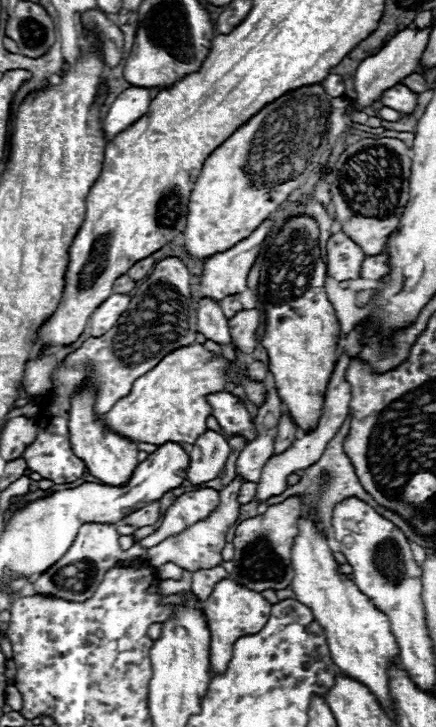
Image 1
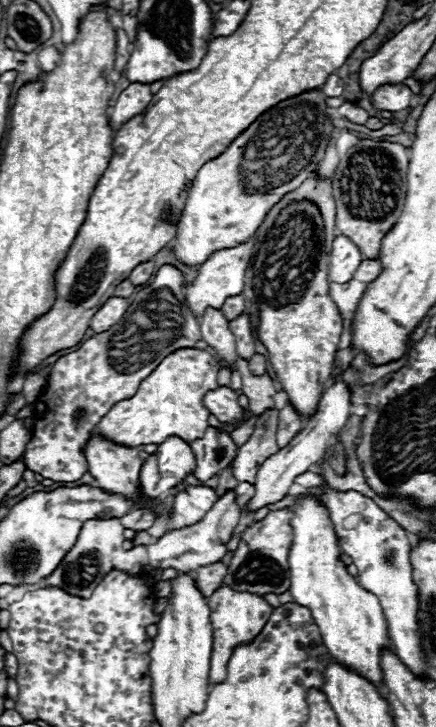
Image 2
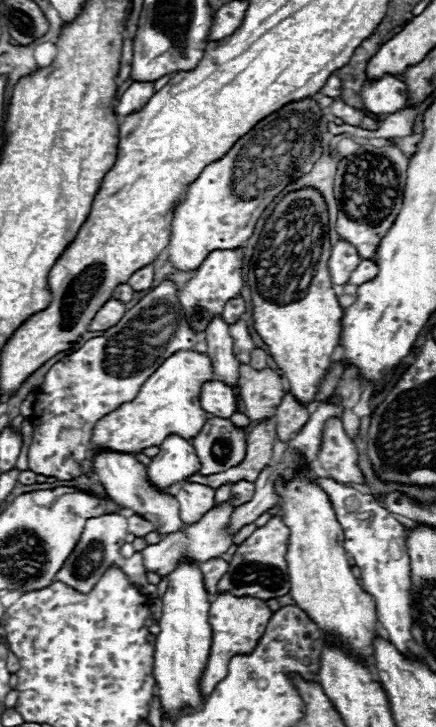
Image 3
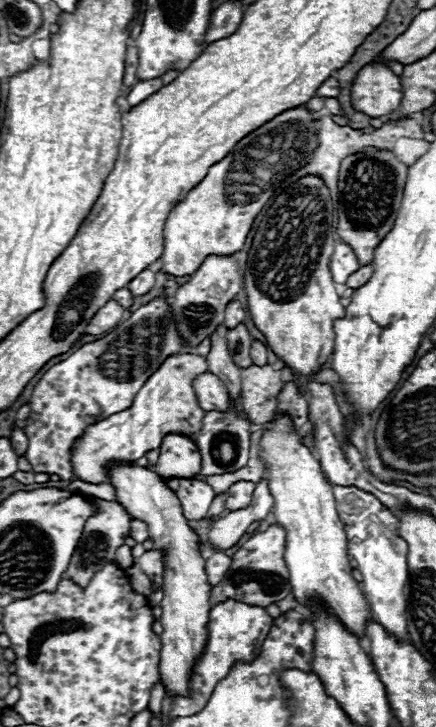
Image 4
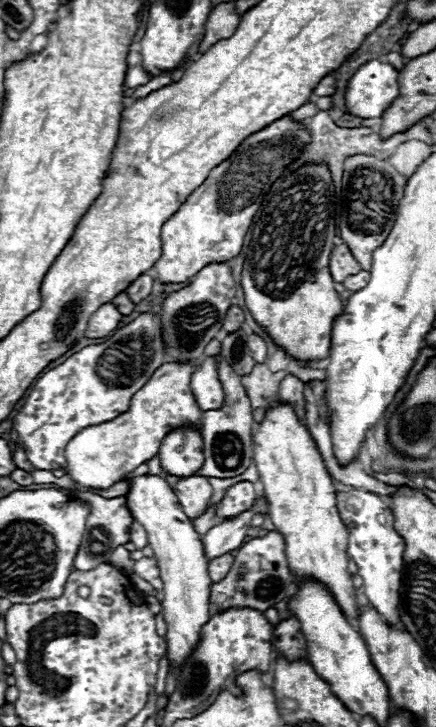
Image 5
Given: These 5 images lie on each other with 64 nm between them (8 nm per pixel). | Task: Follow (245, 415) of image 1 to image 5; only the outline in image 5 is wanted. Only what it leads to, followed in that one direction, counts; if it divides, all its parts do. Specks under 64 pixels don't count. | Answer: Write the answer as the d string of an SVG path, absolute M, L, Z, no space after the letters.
M202 358L202 366L192 374L190 386L200 410L218 410L224 404L224 388L218 380L212 358Z

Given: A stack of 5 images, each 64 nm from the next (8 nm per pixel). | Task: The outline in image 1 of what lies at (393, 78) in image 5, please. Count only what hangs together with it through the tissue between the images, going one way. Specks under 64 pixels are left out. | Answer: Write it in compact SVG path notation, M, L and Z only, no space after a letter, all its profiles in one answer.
M396 84L396 86L388 88L388 90L382 94L380 102L382 102L384 106L388 106L388 108L400 112L400 114L410 116L410 114L416 112L418 94L412 92L412 90L410 90L408 86L404 86L404 84Z

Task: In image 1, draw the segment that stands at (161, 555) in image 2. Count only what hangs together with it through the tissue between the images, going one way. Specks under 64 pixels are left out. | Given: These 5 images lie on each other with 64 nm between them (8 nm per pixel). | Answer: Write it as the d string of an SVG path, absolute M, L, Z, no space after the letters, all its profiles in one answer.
M236 476L226 488L220 490L220 506L218 506L218 510L212 514L212 518L208 518L208 520L204 520L204 522L196 522L196 524L190 526L188 530L184 530L184 532L180 532L180 534L176 534L176 536L170 536L170 538L166 538L164 542L160 542L158 546L150 548L150 550L146 552L148 562L150 562L152 566L162 566L164 562L176 562L178 566L182 566L182 568L186 568L186 570L190 570L190 572L218 566L218 564L222 562L220 552L222 552L222 548L224 548L224 544L226 544L226 530L228 530L228 528L236 522L236 518L238 518L238 508L240 508L240 504L238 504L236 498L238 498L240 486L242 486L244 482L246 482L246 480L244 480L242 476Z

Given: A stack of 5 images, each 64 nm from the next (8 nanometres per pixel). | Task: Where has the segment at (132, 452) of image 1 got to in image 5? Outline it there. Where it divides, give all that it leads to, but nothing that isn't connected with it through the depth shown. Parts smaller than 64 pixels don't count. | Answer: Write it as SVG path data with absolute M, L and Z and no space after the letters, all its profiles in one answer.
M128 474L124 478L130 482L128 492L124 494L126 506L136 522L148 530L148 544L154 550L154 556L160 566L160 578L164 582L162 592L162 616L166 622L166 658L170 670L178 672L186 658L194 652L202 638L202 626L210 620L210 586L208 578L208 560L202 548L202 536L192 528L192 520L186 518L174 490L162 476Z

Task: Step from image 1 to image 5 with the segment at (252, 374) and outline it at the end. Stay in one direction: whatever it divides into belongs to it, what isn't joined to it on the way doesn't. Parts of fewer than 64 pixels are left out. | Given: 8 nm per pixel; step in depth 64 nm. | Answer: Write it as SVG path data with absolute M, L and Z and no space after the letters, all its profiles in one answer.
M250 334L250 336L248 336L248 348L250 348L252 358L254 358L258 364L264 364L264 362L266 362L266 342L264 342L260 336Z

